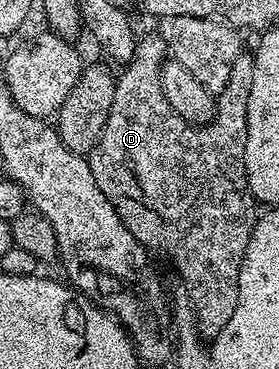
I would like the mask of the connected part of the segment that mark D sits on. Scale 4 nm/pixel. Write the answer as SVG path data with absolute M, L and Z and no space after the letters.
M149 34L146 38L144 35L138 41L135 56L122 69L125 71L116 75L114 100L111 103L110 115L107 116L106 126L103 128L98 142L93 150L87 154L87 157L91 168L91 176L95 176L95 184L99 186L99 192L113 205L115 212L119 212L119 216L125 227L131 232L131 236L135 236L135 240L139 240L142 246L146 248L158 246L169 257L170 264L177 269L177 274L181 277L182 284L185 285L186 291L184 290L184 293L188 297L189 305L193 307L193 312L197 315L197 329L201 331L206 339L212 340L225 327L227 320L231 320L231 316L235 313L235 304L239 304L239 272L245 259L247 244L251 240L251 232L255 221L255 213L253 214L255 199L249 191L247 176L245 175L245 145L247 144L248 132L247 100L251 100L253 54L242 52L235 60L235 64L231 64L231 80L227 80L227 88L223 88L223 92L216 95L213 116L204 124L183 120L183 116L179 116L175 112L175 108L171 108L171 104L167 104L161 87L161 64L166 54L167 42L162 35L161 38L157 34Z

